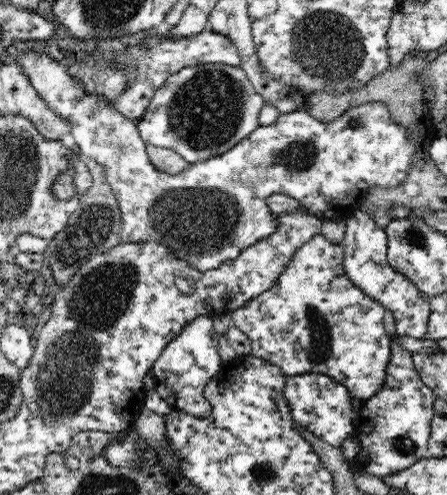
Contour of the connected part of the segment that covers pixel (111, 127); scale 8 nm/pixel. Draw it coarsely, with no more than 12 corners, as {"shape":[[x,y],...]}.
{"shape":[[48,53],[16,64],[104,167],[121,244],[202,273],[270,238],[281,194],[346,221],[408,177],[383,103],[259,125],[176,176]]}

